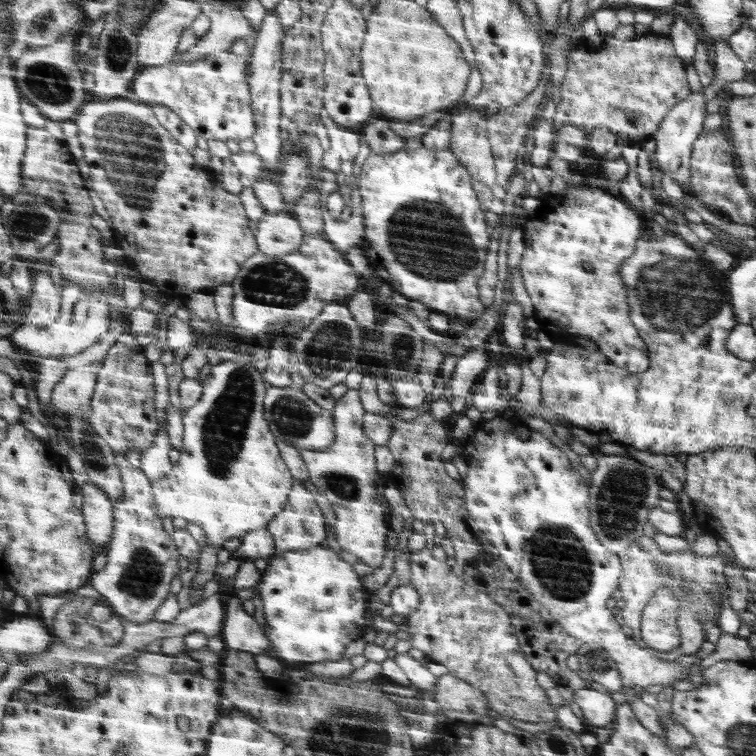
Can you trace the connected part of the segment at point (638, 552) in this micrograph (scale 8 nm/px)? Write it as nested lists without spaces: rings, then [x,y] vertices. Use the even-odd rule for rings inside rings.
[[[644,535],[641,539],[637,539],[634,544],[628,547],[626,552],[620,555],[619,559],[622,561],[623,565],[623,576],[621,576],[620,592],[622,592],[622,599],[624,602],[626,602],[624,607],[619,611],[620,616],[622,616],[624,619],[624,624],[632,629],[632,636],[633,639],[636,640],[636,644],[639,644],[641,647],[649,650],[648,646],[643,642],[641,631],[644,607],[646,607],[648,602],[654,598],[656,591],[659,591],[660,589],[672,589],[681,600],[681,607],[677,619],[679,633],[681,636],[680,647],[668,652],[651,649],[649,650],[649,653],[656,658],[660,658],[668,662],[673,662],[673,660],[677,660],[677,658],[682,658],[683,656],[699,653],[702,643],[706,641],[706,636],[703,635],[705,630],[703,630],[703,624],[701,624],[699,620],[702,617],[708,617],[714,621],[717,610],[721,609],[719,588],[722,587],[722,590],[728,590],[729,594],[728,583],[726,583],[726,577],[724,577],[723,572],[726,570],[726,566],[728,566],[729,562],[734,561],[737,566],[739,566],[735,558],[727,557],[724,553],[710,557],[698,556],[687,551],[663,553],[658,545],[656,545],[653,537]]]

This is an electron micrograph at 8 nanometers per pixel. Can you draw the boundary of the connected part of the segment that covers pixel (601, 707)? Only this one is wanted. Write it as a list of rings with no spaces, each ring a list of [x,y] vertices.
[[[591,688],[578,689],[573,692],[571,702],[580,706],[585,722],[594,726],[606,726],[616,720],[615,704],[610,694]]]

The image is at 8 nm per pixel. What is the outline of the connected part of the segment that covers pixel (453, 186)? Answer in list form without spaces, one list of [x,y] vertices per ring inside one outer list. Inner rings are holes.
[[[420,148],[420,150],[398,150],[390,154],[374,154],[370,153],[369,157],[364,160],[364,164],[361,167],[361,173],[357,178],[357,184],[360,188],[361,209],[364,219],[364,236],[360,247],[364,250],[364,254],[367,257],[369,264],[378,264],[380,268],[374,268],[380,278],[392,286],[394,292],[410,298],[410,300],[416,300],[432,310],[438,310],[440,314],[446,315],[448,318],[463,318],[464,320],[476,320],[484,314],[484,305],[479,299],[478,292],[478,279],[482,276],[485,269],[486,252],[488,252],[488,243],[490,238],[486,238],[486,222],[484,222],[484,213],[482,212],[482,206],[478,197],[472,190],[472,184],[470,184],[470,174],[466,172],[467,168],[460,162],[458,157],[451,151],[450,148],[440,151],[426,150],[426,148]]]

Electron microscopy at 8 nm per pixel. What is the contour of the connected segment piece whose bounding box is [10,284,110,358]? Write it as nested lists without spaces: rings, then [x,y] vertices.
[[[74,284],[72,288],[64,290],[64,302],[66,302],[64,312],[62,312],[58,322],[52,326],[40,328],[31,323],[24,323],[10,338],[14,347],[43,358],[76,356],[82,350],[96,344],[103,334],[108,332],[108,328],[110,328],[110,302],[106,302],[102,292],[96,292],[96,296],[84,296],[82,288],[78,284]]]

